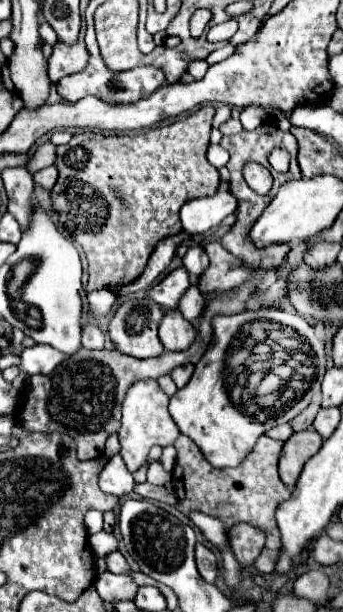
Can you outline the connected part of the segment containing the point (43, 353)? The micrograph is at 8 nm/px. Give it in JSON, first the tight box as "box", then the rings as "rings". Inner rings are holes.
{"box":[21,345,63,375],"rings":[[[33,345],[29,349],[23,349],[21,357],[21,371],[27,375],[49,375],[63,359],[61,351],[49,347],[49,345]]]}

